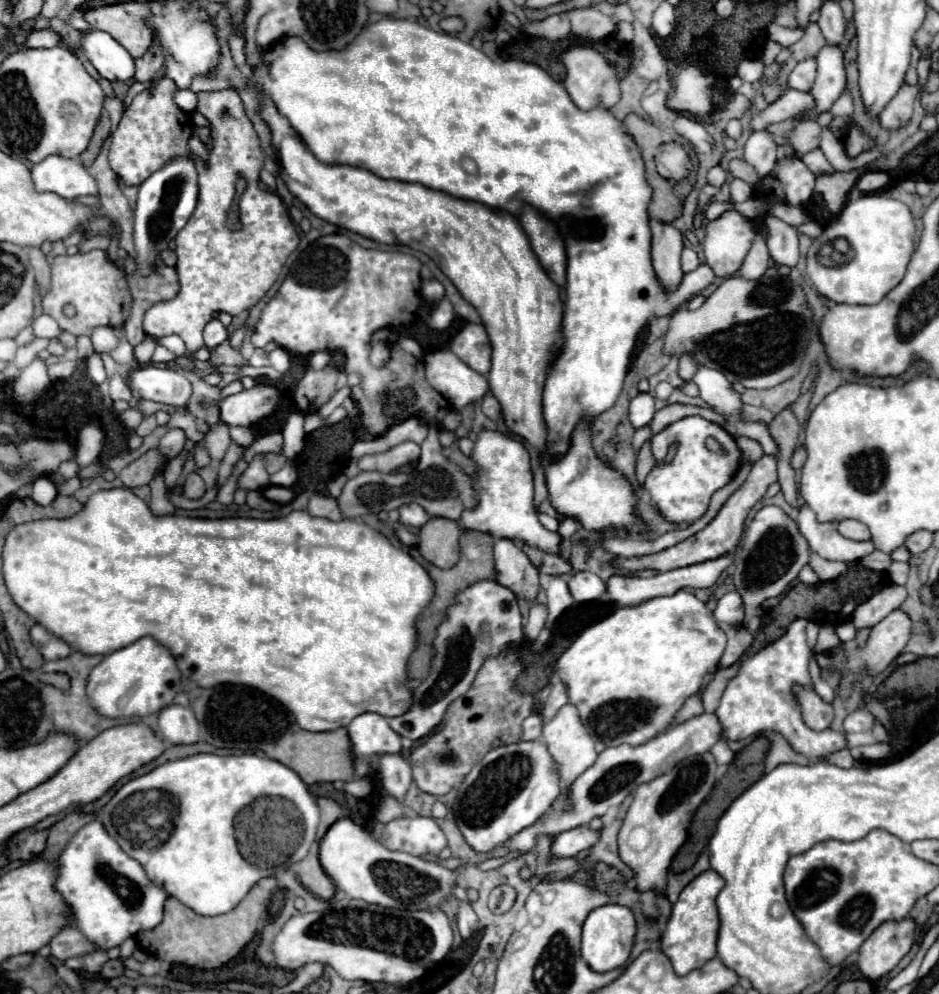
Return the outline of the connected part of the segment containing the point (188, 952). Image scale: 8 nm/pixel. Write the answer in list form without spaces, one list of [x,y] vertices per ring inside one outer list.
[[[272,876],[264,878],[248,892],[248,896],[232,912],[212,918],[198,916],[188,906],[180,904],[176,898],[168,898],[164,906],[164,920],[156,928],[136,934],[136,942],[144,952],[168,962],[196,968],[218,968],[228,960],[232,960],[254,938],[258,922],[262,914],[268,910],[268,902],[276,886],[278,886],[276,878]]]

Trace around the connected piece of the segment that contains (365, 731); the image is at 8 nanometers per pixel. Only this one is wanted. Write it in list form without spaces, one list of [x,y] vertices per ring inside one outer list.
[[[366,712],[356,716],[348,724],[350,736],[350,752],[354,760],[354,774],[356,778],[364,778],[370,772],[372,756],[384,754],[398,754],[402,750],[402,738],[392,732],[388,720],[380,714]]]

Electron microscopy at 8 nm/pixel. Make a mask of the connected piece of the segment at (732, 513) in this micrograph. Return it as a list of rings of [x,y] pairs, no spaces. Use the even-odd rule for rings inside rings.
[[[764,454],[760,460],[756,460],[752,464],[752,470],[748,474],[748,478],[744,480],[744,484],[726,500],[726,504],[720,508],[720,512],[716,514],[716,518],[698,534],[690,536],[684,542],[678,542],[672,548],[666,548],[658,554],[650,554],[650,556],[634,556],[634,558],[614,558],[612,566],[626,570],[630,574],[636,574],[640,570],[656,570],[656,572],[668,572],[674,568],[682,568],[682,566],[690,566],[690,564],[698,564],[698,562],[706,562],[712,558],[718,558],[726,552],[732,552],[732,548],[736,548],[736,544],[740,542],[740,536],[744,532],[744,520],[748,518],[750,510],[756,506],[756,502],[766,494],[768,486],[772,482],[776,482],[776,456],[768,456]]]

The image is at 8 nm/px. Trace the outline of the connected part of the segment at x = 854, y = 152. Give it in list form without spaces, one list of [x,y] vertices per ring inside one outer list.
[[[850,128],[848,134],[846,134],[846,138],[844,138],[842,142],[844,142],[846,152],[848,152],[850,158],[854,158],[854,156],[858,156],[860,152],[872,148],[872,142],[870,142],[866,136],[862,136],[856,128]]]

